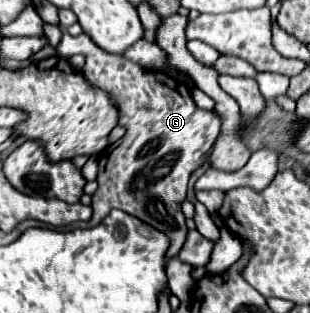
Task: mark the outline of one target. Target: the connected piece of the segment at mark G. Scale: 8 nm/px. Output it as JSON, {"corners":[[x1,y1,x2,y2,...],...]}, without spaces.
{"corners":[[64,31,60,43,56,45,56,53,60,57,68,57,68,53,82,53,86,57,86,65,84,65,82,73,96,87,102,87,104,91,112,93,114,103,120,107,120,125,126,127,126,135,112,145,106,159,98,159,98,191,92,195,94,215,86,223,86,227,98,225,110,213,110,209,118,207,142,221,148,221,150,225,154,225,154,227,162,229,166,235,170,235,170,249,174,249,174,247,182,249,186,235,188,235,188,227,184,223,186,219,182,217,180,205,186,199,188,179,190,179,192,171,202,163,202,157,208,153,208,149,214,145,216,137,220,135,222,117,216,111,200,109,194,103,190,89,184,83,178,83,170,75,160,73,160,71,140,69,138,63,126,61,122,55,106,53,86,33,72,37,70,33]]}

